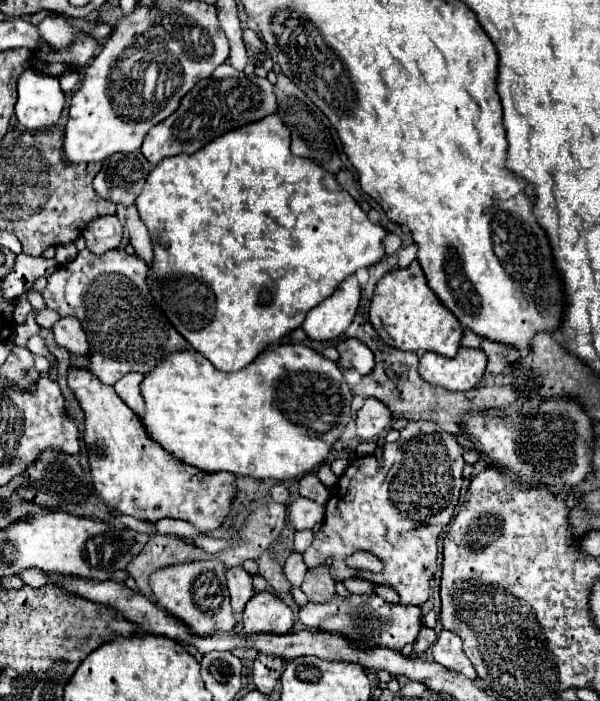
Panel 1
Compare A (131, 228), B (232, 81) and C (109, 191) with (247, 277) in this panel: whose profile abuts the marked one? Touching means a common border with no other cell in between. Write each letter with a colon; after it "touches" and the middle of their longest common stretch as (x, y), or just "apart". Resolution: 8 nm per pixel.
A: touches (148, 232)
B: touches (214, 139)
C: touches (143, 186)

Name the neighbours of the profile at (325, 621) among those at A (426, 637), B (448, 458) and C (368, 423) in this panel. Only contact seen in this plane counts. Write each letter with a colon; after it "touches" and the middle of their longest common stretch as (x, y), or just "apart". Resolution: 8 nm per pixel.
A: touches (417, 634)
B: touches (409, 604)
C: apart

